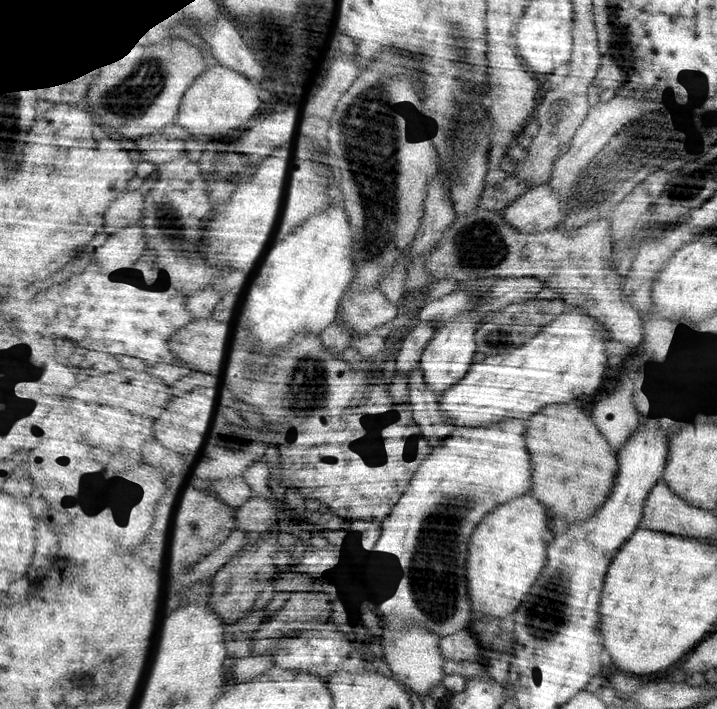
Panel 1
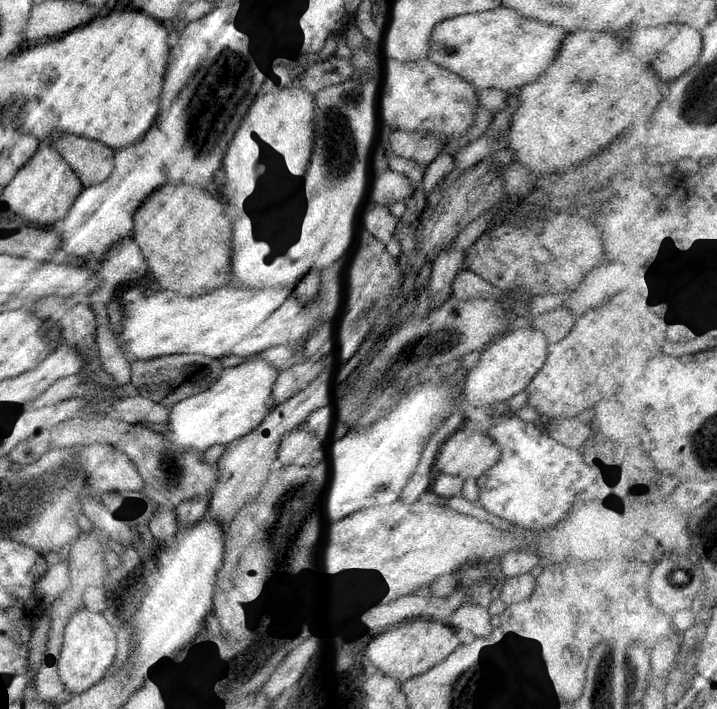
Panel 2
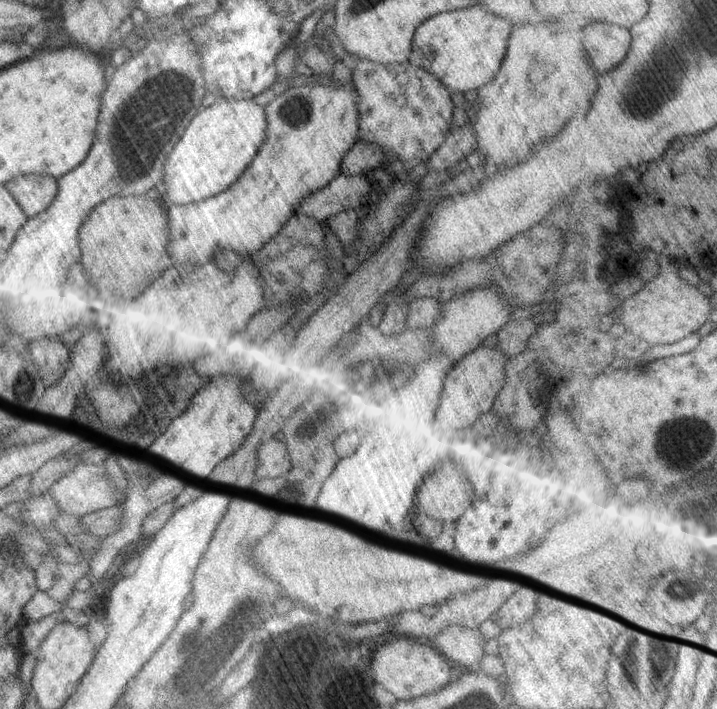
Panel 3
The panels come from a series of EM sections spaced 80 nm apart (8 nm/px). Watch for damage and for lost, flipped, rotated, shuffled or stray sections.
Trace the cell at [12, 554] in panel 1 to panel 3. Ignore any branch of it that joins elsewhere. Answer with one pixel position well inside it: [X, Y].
[667, 311]

